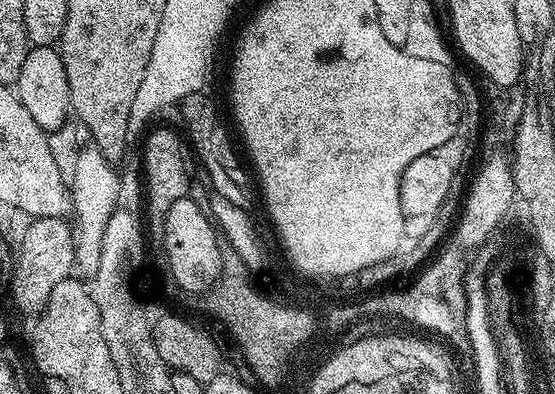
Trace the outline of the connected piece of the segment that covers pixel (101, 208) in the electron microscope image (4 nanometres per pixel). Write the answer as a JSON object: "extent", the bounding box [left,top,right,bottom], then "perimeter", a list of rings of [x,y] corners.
{"extent":[70,140,119,276],"perimeter":[[[91,140],[80,145],[76,175],[70,185],[70,203],[74,215],[77,214],[78,218],[75,230],[77,239],[74,243],[74,263],[76,269],[85,276],[92,276],[98,270],[103,231],[119,204],[117,202],[119,180],[113,176],[113,170],[115,170],[114,165],[106,160],[102,150]]]}

